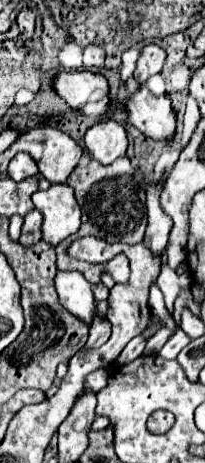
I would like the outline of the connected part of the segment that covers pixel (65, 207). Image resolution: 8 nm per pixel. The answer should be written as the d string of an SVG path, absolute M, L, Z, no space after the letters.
M51 184L47 190L37 190L31 200L43 214L45 242L57 246L81 226L81 208L67 184Z

